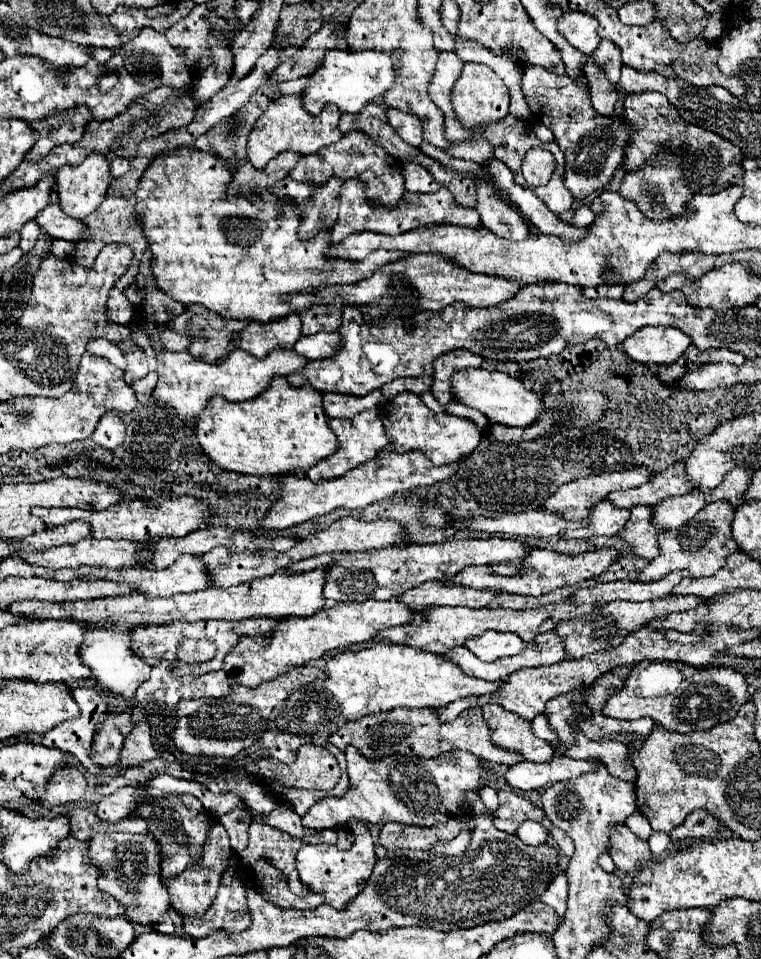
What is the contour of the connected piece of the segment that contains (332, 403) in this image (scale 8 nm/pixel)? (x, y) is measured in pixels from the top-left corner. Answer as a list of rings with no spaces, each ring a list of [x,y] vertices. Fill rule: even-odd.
[[[380,389],[370,391],[364,397],[356,395],[342,395],[342,393],[324,393],[324,411],[328,417],[340,417],[340,419],[350,419],[352,415],[366,411],[366,409],[376,409],[384,403],[384,395]]]

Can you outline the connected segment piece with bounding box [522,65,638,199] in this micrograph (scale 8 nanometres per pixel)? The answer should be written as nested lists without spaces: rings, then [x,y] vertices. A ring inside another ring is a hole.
[[[524,67],[522,93],[534,117],[544,121],[556,133],[556,141],[566,155],[564,183],[576,199],[584,199],[598,193],[610,179],[614,169],[618,169],[626,155],[626,145],[636,133],[638,125],[626,117],[606,117],[600,115],[590,101],[590,85],[584,75],[576,81],[568,75],[558,77],[544,67]]]

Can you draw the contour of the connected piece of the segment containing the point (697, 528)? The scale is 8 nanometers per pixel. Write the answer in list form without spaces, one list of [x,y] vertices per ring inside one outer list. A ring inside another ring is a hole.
[[[714,501],[706,505],[702,511],[698,511],[696,517],[692,517],[688,523],[684,523],[682,529],[660,533],[658,535],[660,551],[652,561],[648,561],[648,565],[640,571],[636,581],[656,581],[680,569],[688,569],[692,577],[708,577],[716,573],[718,567],[724,565],[726,555],[732,551],[738,551],[730,531],[732,519],[734,519],[734,507],[728,501]]]

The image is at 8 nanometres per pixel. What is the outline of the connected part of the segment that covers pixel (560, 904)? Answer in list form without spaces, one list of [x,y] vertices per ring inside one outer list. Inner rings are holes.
[[[560,871],[560,875],[556,875],[556,879],[550,883],[548,891],[540,897],[540,901],[548,903],[550,907],[556,909],[558,917],[564,917],[564,907],[566,907],[566,891],[568,891],[568,883],[566,883],[566,875],[564,871]]]

